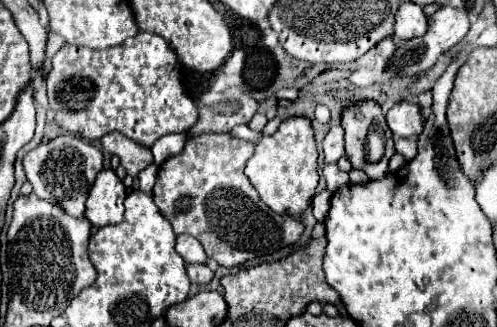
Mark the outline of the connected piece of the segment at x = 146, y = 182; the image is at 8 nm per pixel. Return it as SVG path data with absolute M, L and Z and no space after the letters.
M151 164L147 166L141 174L139 174L139 184L141 184L141 190L145 194L151 194L153 186L155 186L155 180L157 180L157 164Z

